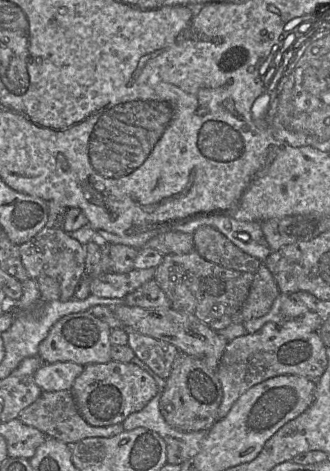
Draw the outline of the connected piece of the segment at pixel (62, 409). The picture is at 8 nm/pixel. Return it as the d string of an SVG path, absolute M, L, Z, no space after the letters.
M71 390L42 392L40 397L26 407L18 417L24 424L32 426L47 437L55 438L70 446L86 438L113 437L124 431L122 423L110 426L92 426L80 414Z

